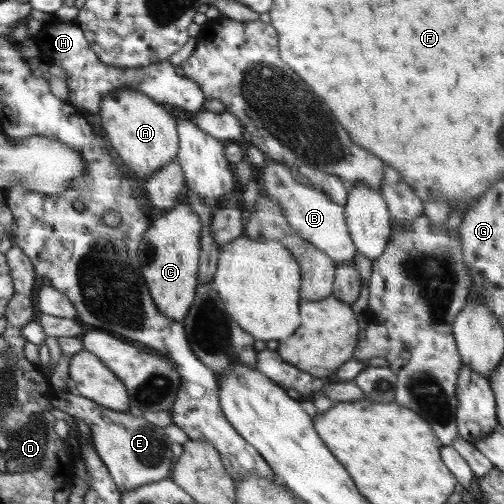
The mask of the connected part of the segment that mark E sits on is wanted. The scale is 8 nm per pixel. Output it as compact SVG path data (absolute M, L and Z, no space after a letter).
M70 392L58 394L56 402L53 403L58 410L79 418L90 427L93 447L99 453L100 460L107 465L119 492L128 492L139 486L169 478L174 458L170 452L172 440L164 434L161 427L152 425L144 417L132 415L128 410L118 412Z

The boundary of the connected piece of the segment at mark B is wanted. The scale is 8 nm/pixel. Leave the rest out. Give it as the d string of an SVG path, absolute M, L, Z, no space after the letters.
M274 161L263 167L264 177L260 181L261 193L280 204L280 210L284 216L287 216L288 224L295 230L295 233L331 256L336 266L339 266L340 262L350 262L356 256L356 248L352 244L353 240L350 240L349 228L346 228L347 218L344 205L336 204L336 201L322 194L320 190L298 184L292 178L290 167L284 163Z

